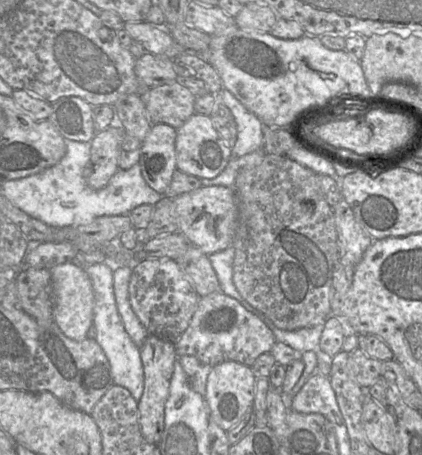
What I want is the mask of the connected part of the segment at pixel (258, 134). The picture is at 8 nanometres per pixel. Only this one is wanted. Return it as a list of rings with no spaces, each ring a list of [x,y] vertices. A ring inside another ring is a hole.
[[[224,87],[217,93],[232,112],[237,125],[237,140],[232,148],[232,157],[238,158],[264,146],[263,122],[249,111],[228,89]]]

